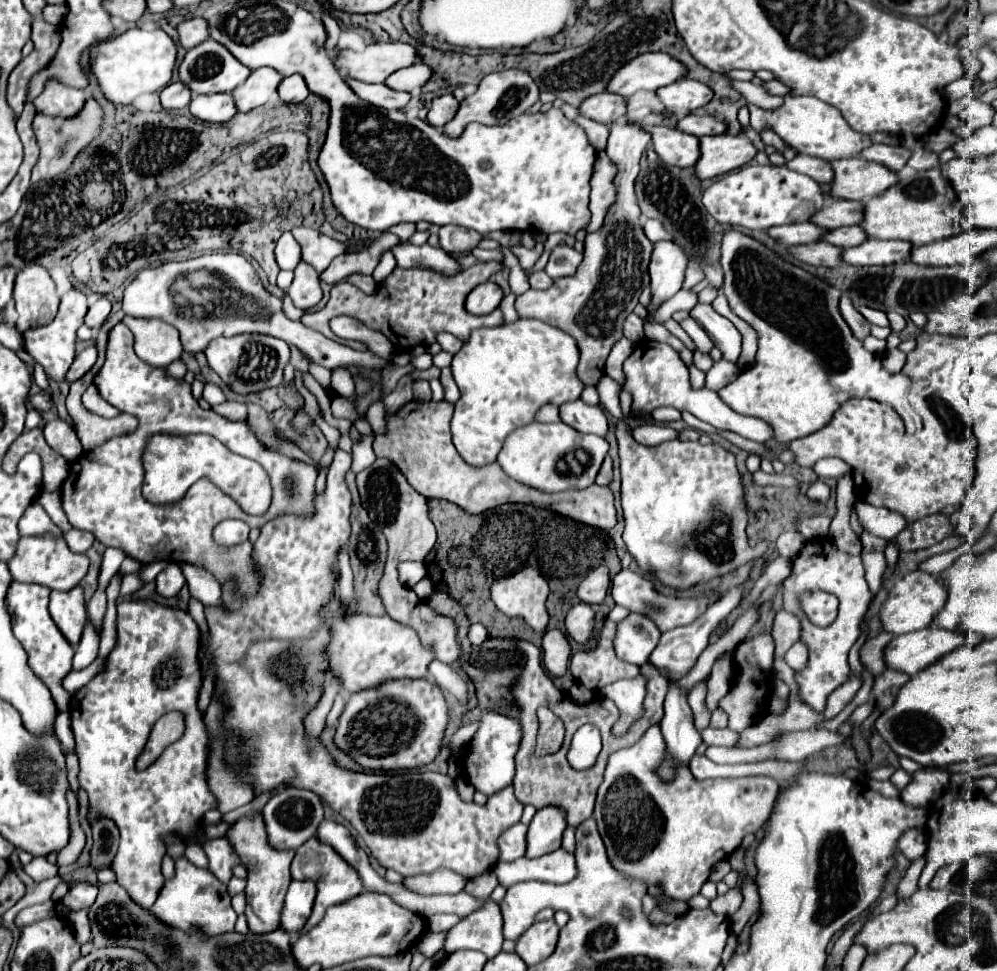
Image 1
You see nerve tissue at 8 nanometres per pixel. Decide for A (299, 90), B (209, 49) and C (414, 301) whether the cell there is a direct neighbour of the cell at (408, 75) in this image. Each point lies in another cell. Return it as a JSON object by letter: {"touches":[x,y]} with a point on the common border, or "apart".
{"A":"apart","B":"apart","C":"apart"}

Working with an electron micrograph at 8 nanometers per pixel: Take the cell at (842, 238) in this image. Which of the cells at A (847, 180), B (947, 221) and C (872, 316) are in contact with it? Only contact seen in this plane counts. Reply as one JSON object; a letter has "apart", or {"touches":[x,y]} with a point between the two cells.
{"A":"apart","B":{"touches":[865,231]},"C":"apart"}

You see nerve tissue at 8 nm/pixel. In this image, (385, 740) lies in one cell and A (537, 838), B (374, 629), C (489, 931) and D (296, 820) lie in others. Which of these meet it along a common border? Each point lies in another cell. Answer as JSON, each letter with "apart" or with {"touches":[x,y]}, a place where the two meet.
{"A":"apart","B":{"touches":[387,680]},"C":"apart","D":"apart"}

